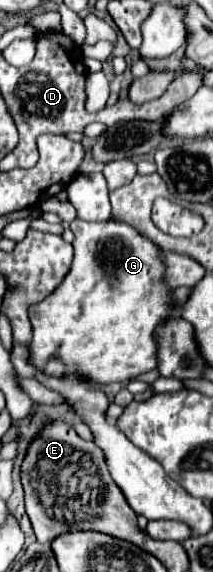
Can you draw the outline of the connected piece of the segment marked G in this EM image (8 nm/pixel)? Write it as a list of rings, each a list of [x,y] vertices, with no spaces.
[[[74,219],[70,229],[76,237],[72,269],[54,295],[30,309],[34,327],[32,363],[54,377],[84,373],[96,385],[122,383],[156,369],[158,345],[154,331],[180,309],[174,301],[174,289],[164,281],[162,251],[134,227],[114,219],[100,223]]]

